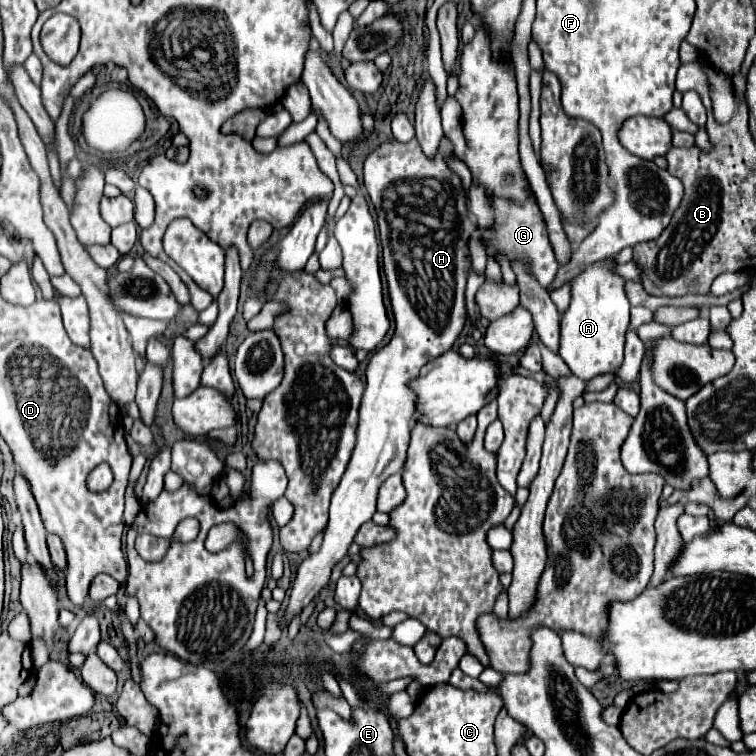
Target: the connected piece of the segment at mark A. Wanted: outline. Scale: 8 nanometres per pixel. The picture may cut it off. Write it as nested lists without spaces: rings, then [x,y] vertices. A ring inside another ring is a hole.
[[[603,261],[575,277],[571,281],[573,301],[565,317],[561,317],[559,355],[571,373],[583,381],[603,373],[615,373],[623,363],[625,333],[629,329],[629,299],[623,289],[623,279],[613,273],[613,267],[613,261]]]

